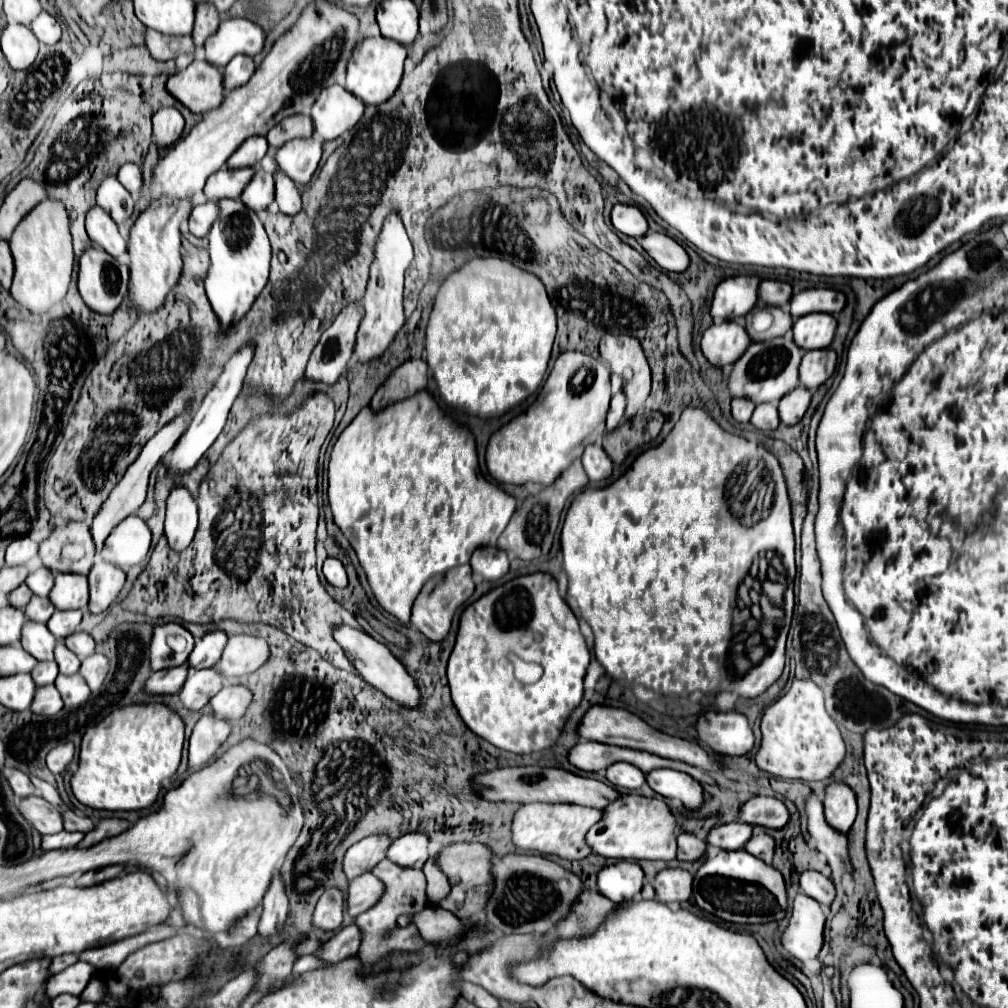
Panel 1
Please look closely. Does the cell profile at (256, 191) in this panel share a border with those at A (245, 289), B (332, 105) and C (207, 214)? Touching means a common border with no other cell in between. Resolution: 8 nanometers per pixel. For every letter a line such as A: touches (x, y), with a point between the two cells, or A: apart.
A: touches (247, 206)
B: apart
C: apart

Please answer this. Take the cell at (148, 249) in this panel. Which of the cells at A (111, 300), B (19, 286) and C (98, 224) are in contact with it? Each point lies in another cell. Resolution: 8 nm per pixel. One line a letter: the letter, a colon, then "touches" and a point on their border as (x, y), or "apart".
A: touches (128, 279)
B: apart
C: touches (127, 252)

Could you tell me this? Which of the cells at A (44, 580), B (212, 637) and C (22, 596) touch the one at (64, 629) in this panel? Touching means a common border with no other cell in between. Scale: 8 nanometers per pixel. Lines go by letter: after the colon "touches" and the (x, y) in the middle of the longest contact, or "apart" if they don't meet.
A: apart
B: apart
C: apart

